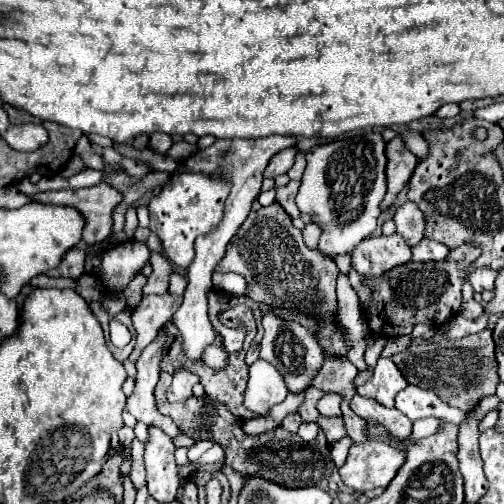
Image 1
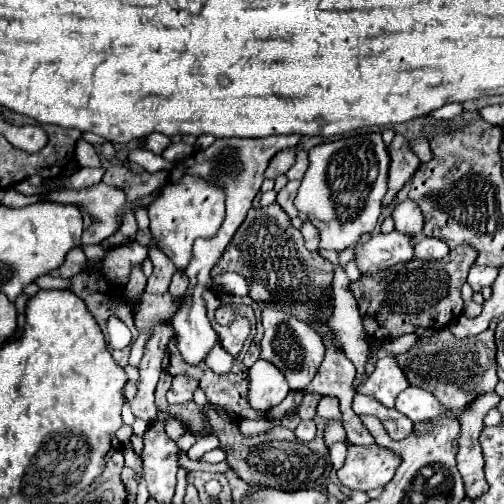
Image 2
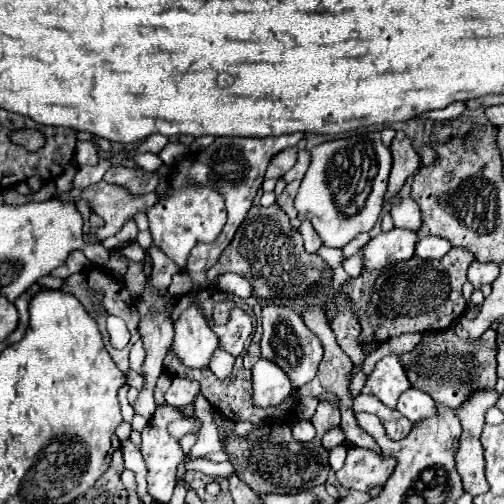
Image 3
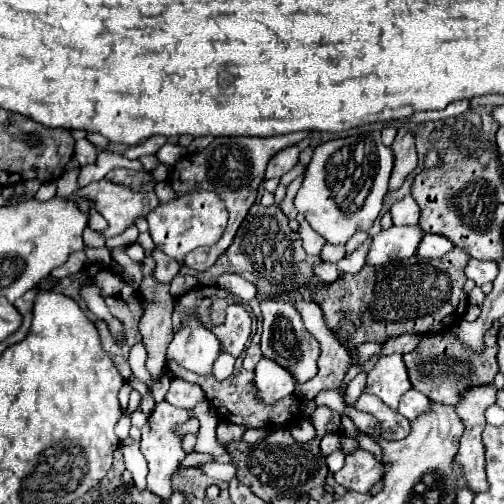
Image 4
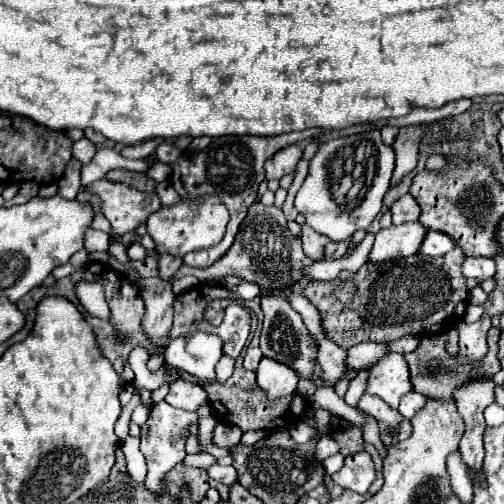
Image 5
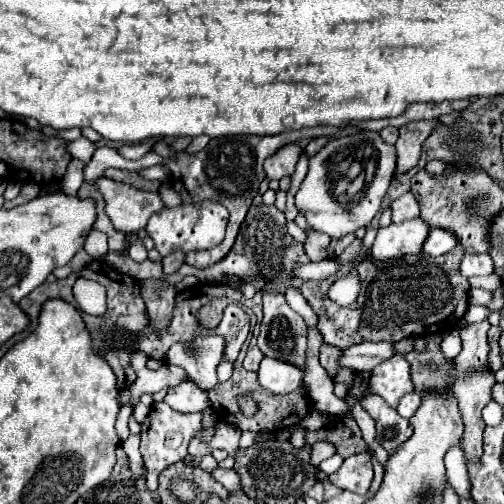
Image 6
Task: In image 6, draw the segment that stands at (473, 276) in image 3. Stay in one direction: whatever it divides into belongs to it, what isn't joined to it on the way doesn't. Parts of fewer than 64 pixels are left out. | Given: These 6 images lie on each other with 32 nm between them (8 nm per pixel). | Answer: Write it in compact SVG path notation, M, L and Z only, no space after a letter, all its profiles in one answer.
M464 254L462 264L460 264L462 276L486 276L494 272L492 258L488 254Z

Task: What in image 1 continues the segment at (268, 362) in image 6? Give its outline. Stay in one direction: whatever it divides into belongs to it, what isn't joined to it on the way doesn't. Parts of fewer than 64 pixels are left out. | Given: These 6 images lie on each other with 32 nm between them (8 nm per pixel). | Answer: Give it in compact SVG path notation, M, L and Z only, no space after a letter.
M256 360L250 366L248 388L244 394L244 404L248 410L254 410L260 416L266 416L266 412L274 404L280 404L286 398L286 394L288 394L288 388L284 384L284 378L272 364L264 360Z

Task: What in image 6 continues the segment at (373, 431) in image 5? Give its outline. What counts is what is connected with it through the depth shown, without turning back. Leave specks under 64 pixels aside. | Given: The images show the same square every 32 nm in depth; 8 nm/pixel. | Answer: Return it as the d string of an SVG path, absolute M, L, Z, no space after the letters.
M366 389L363 394L358 398L357 402L352 407L352 414L355 422L358 424L359 428L362 431L362 436L365 442L369 445L371 450L376 454L376 458L378 462L384 466L386 464L386 460L388 460L388 454L386 454L386 450L382 448L380 443L376 440L376 427L374 420L370 417L370 415L362 408L361 402L369 395L368 389Z

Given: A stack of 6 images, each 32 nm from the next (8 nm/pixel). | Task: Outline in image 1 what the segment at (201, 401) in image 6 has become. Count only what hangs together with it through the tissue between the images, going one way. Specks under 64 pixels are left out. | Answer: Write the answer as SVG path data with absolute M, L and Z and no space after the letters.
M186 370L176 372L172 386L168 388L168 400L170 402L184 402L184 400L192 398L192 386L194 384L198 384L198 376L194 376Z

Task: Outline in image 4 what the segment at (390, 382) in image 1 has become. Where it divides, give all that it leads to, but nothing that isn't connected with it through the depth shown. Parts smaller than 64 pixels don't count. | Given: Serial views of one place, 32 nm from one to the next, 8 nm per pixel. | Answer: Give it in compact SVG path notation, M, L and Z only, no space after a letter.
M400 354L380 356L376 366L368 372L366 392L378 396L392 410L398 408L400 396L412 388L408 380L408 368L404 368L404 360Z

